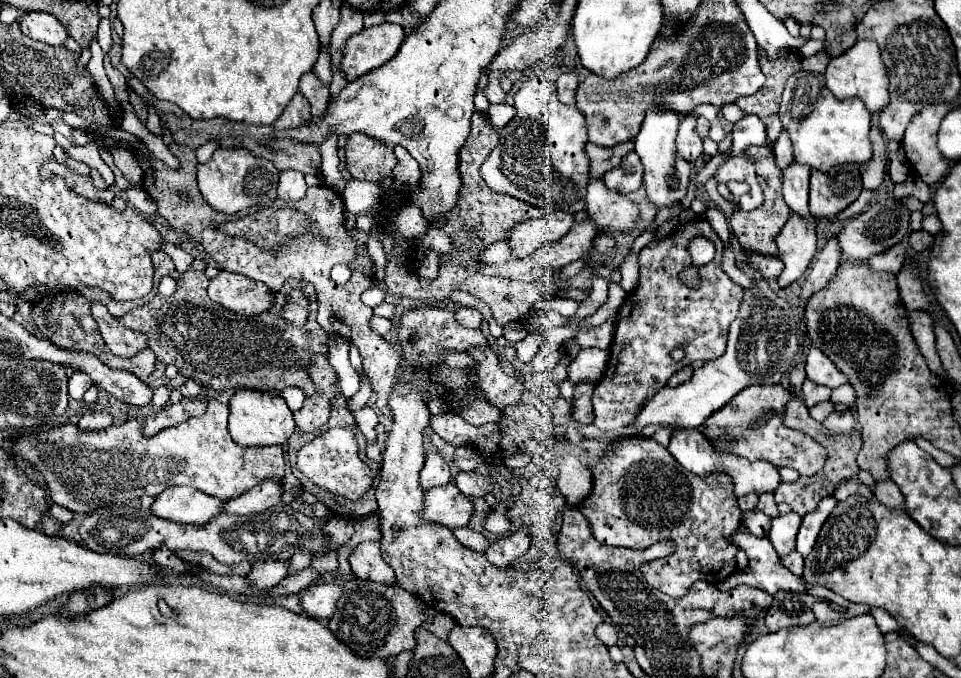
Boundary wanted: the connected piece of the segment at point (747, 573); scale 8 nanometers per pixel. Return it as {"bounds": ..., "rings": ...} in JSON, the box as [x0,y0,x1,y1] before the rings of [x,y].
{"bounds":[720,530,808,596],"rings":[[[740,530],[732,538],[738,548],[742,546],[742,550],[746,550],[750,564],[742,574],[734,574],[734,576],[726,578],[720,584],[722,590],[730,590],[738,584],[748,584],[748,586],[762,588],[772,596],[778,590],[794,590],[794,592],[808,594],[804,578],[792,574],[780,562],[778,554],[776,554],[774,546],[768,542],[768,538],[756,538],[754,534],[740,532]]]}

